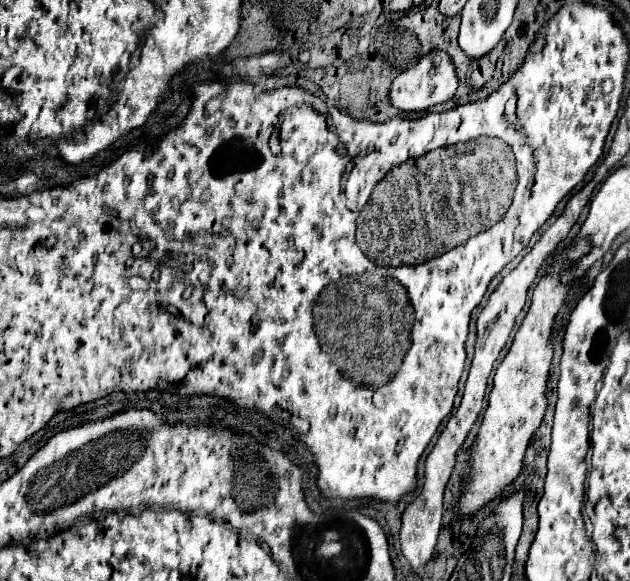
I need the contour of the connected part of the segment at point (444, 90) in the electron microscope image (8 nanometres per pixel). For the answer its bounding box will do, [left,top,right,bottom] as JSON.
[391,52,459,112]

